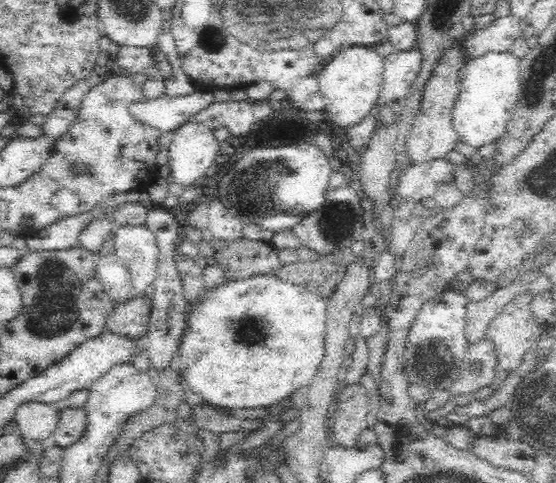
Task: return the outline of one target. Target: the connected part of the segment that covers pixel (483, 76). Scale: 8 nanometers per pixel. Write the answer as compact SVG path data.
M510 51L489 52L477 58L469 57L460 71L459 92L454 111L454 129L459 139L473 147L495 142L507 128L518 105L521 83L521 59Z

